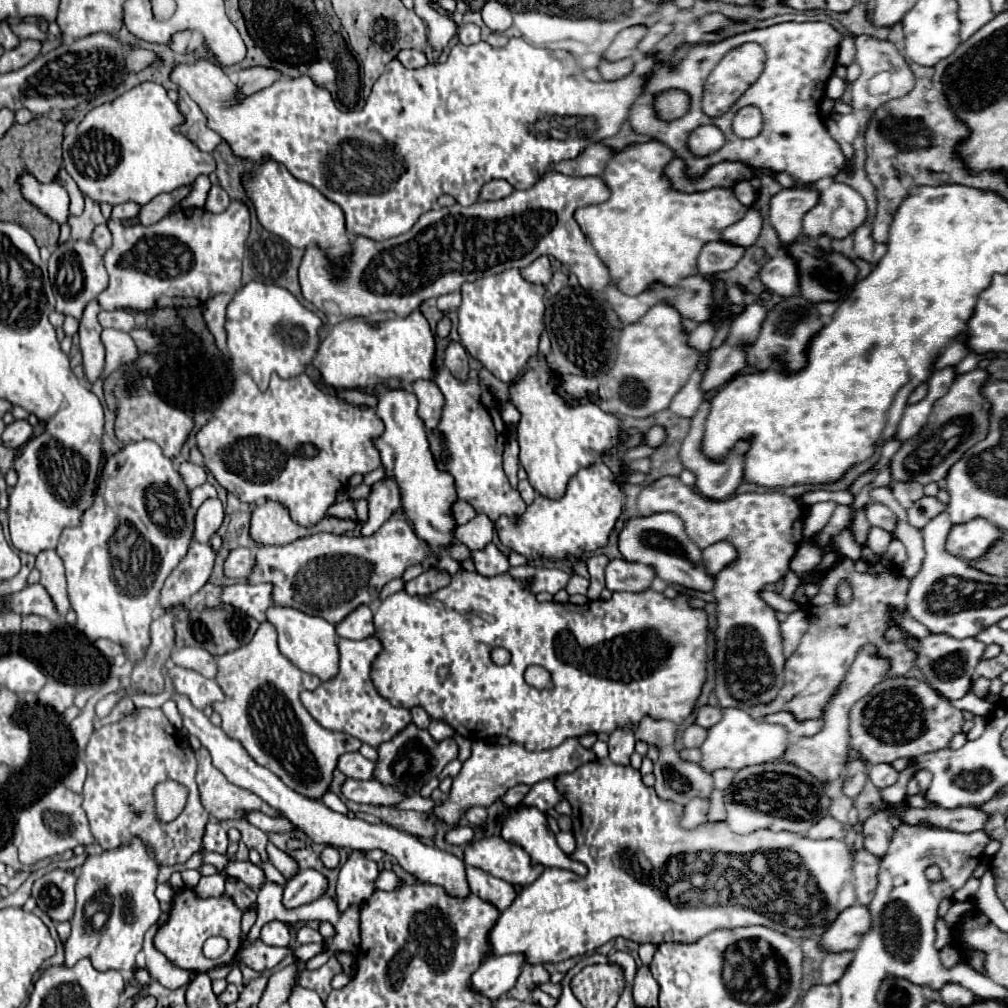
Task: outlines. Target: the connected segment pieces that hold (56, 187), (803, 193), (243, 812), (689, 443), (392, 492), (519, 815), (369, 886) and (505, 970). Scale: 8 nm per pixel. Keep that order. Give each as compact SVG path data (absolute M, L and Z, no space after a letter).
M22 171L18 175L18 185L20 185L20 193L22 197L32 203L34 207L38 207L46 217L50 217L56 223L66 223L68 219L68 205L70 205L70 197L66 193L66 189L58 183L42 183L38 181L32 173Z
M814 185L782 189L770 199L768 215L780 241L794 241L802 233L802 217L818 201L820 189Z
M198 763L198 787L204 809L216 821L244 819L252 811L280 817L280 813L272 809L266 801L262 801L258 795L232 785L228 779L210 779L210 763Z
M704 401L698 409L698 413L692 417L692 427L688 437L682 443L680 449L680 459L682 465L692 471L696 475L696 489L710 499L726 499L730 495L734 495L736 487L742 481L742 449L746 449L746 445L738 445L738 449L734 449L734 453L730 453L730 457L726 457L726 461L722 465L714 465L714 461L706 461L706 457L702 457L702 453L698 453L698 441L702 441L702 421L706 421L706 409L710 409L710 403Z
M384 475L378 483L372 485L372 491L368 495L368 507L370 507L370 519L362 527L362 535L374 535L384 521L392 517L394 511L400 509L400 489L394 477Z
M510 809L510 817L502 823L502 837L524 847L532 859L532 865L544 865L554 869L568 869L578 875L586 875L586 867L572 861L556 843L554 833L548 829L544 813L538 809Z
M350 849L346 863L340 869L336 883L338 907L344 911L352 903L364 905L374 893L374 879L378 877L378 863L366 857L362 849Z
M498 955L486 959L472 977L474 989L486 993L492 1001L506 995L518 981L526 957L520 955Z

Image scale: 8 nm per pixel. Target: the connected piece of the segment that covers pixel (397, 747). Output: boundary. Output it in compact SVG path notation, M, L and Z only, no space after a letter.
M414 723L408 725L398 737L378 747L380 761L376 763L376 779L386 785L396 785L400 791L418 793L422 785L426 785L432 777L438 777L440 771L458 757L458 745L454 739L446 739L436 743L428 731L420 731Z

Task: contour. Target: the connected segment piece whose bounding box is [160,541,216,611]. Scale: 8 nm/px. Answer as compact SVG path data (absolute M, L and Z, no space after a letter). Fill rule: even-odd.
M192 541L190 553L182 559L182 565L170 573L160 591L160 607L166 611L170 607L186 603L194 593L198 593L212 573L214 557L216 553L210 545Z

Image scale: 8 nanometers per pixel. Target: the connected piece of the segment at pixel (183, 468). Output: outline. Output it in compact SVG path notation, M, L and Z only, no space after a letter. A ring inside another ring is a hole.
M186 461L186 463L178 465L178 471L180 471L180 475L182 475L182 479L186 481L186 487L188 487L190 491L192 491L196 485L206 483L206 473L208 473L208 471L206 471L204 467L198 467L198 465Z

